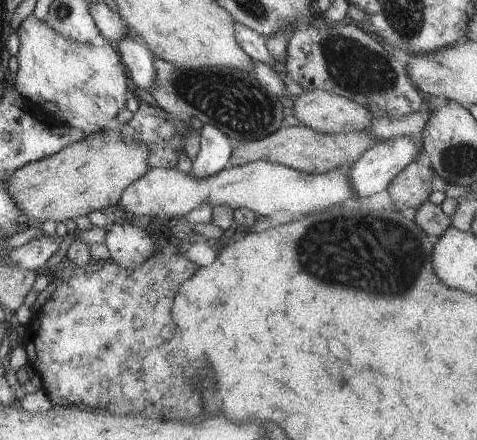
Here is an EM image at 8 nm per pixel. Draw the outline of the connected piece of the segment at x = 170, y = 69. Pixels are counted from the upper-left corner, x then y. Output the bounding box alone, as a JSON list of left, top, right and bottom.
[150,58,283,143]

